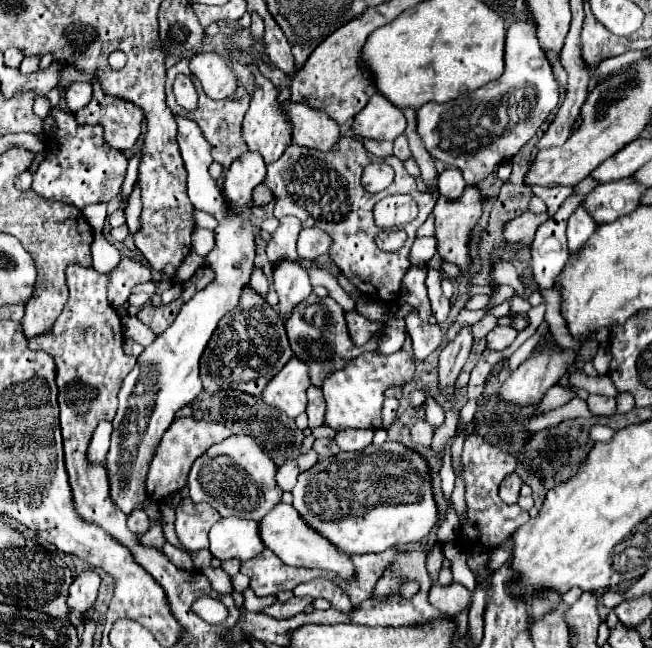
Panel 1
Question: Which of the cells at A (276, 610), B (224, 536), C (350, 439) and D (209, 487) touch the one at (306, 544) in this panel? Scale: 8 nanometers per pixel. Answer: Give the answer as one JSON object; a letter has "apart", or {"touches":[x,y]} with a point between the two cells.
{"A":"apart","B":{"touches":[259,534]},"C":"apart","D":{"touches":[270,510]}}

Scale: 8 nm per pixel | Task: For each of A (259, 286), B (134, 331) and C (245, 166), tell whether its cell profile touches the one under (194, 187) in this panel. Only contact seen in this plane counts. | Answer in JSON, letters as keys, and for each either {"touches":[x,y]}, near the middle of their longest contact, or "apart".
{"A":{"touches":[251,277]},"B":{"touches":[151,341]},"C":{"touches":[226,198]}}

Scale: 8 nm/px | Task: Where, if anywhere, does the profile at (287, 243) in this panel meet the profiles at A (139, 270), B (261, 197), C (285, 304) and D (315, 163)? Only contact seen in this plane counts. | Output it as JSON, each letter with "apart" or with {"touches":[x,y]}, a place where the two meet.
{"A":"apart","B":"apart","C":{"touches":[284,261]},"D":{"touches":[293,215]}}

